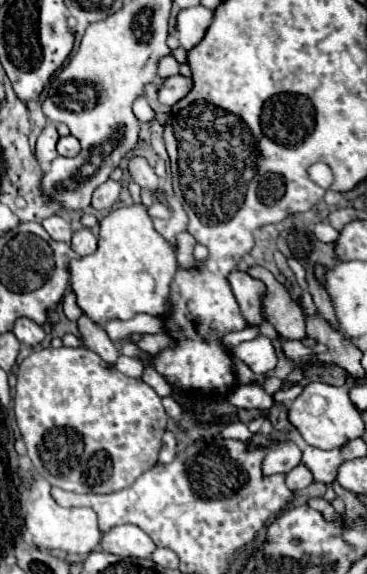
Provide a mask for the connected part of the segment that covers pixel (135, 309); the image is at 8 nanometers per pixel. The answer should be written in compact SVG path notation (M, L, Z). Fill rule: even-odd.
M122 206L112 210L100 222L98 250L90 256L82 256L70 262L70 286L76 294L76 304L80 310L96 324L104 326L106 322L120 318L130 320L136 314L170 314L170 284L178 270L174 248L154 230L150 216L146 214L146 206Z

